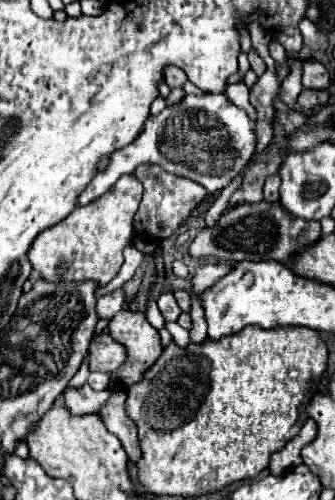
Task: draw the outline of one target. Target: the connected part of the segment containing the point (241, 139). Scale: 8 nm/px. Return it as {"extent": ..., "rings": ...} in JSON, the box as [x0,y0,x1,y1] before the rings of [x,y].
{"extent":[77,94,257,204],"rings":[[[185,94],[179,104],[167,106],[157,116],[149,116],[141,136],[133,140],[133,144],[113,152],[109,156],[109,164],[103,172],[97,172],[89,182],[89,188],[81,192],[77,198],[79,204],[89,204],[95,198],[103,196],[119,176],[133,174],[139,164],[159,164],[171,174],[189,178],[205,186],[209,194],[223,190],[249,162],[251,154],[255,152],[257,136],[251,128],[251,120],[245,110],[237,108],[229,102],[225,94]]]}

